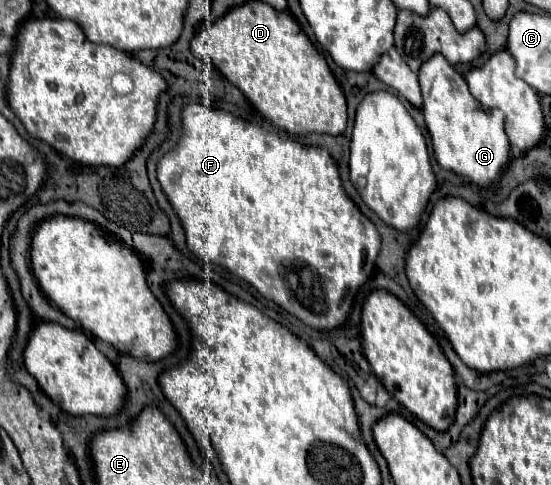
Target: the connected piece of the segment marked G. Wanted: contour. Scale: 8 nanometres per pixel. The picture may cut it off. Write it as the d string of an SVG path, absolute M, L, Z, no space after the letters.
M439 54L423 64L419 70L419 84L423 92L423 116L433 140L437 162L447 170L469 178L473 184L495 192L511 154L503 128L503 112L492 109L489 112L492 116L489 116L471 96L465 78Z

